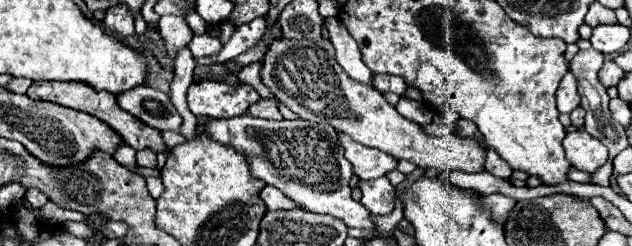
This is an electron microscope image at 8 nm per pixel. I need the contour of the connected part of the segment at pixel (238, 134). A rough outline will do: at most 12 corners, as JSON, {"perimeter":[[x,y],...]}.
{"perimeter":[[250,115],[202,133],[300,207],[374,227],[330,125]]}

